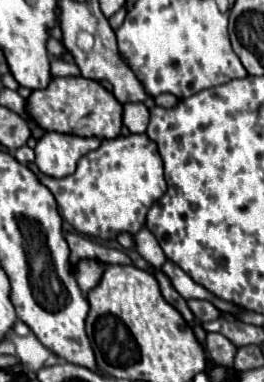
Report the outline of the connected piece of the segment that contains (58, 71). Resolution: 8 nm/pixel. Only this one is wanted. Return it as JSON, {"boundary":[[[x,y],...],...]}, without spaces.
{"boundary":[[[61,57],[53,59],[51,61],[51,73],[53,77],[71,77],[71,75],[79,75],[79,67],[75,63],[69,63],[69,61],[63,61]]]}

